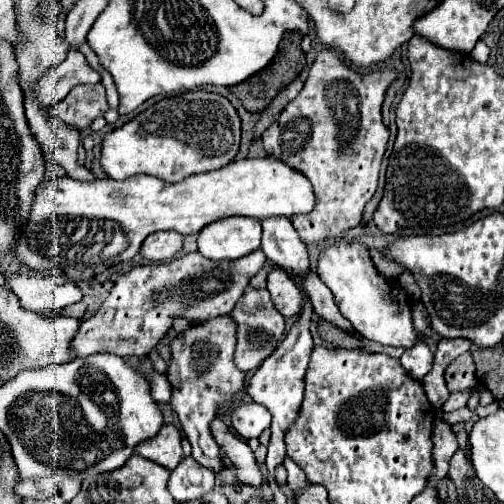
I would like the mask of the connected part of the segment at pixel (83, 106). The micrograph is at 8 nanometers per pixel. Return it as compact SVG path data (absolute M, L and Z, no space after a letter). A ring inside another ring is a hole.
M96 83L78 85L76 89L72 89L72 93L68 93L64 101L50 107L50 115L68 127L84 131L98 115L104 115L106 109L108 103L104 87L102 83Z

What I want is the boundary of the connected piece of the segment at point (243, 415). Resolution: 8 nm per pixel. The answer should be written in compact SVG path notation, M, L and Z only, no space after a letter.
M244 403L230 411L230 427L246 441L258 437L266 427L270 427L270 421L270 411L258 403Z

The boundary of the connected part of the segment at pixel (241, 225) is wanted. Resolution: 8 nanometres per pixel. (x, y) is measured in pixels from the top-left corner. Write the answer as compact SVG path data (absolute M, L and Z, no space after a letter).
M230 217L206 225L198 233L198 251L208 259L238 259L260 249L262 223L258 219Z

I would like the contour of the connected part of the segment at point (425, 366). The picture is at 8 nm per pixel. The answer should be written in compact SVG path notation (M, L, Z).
M418 341L416 347L412 347L410 351L404 351L404 355L400 357L400 363L404 365L404 369L408 371L410 377L420 381L430 371L430 367L432 367L430 359L432 357L430 357L428 345L424 341Z

